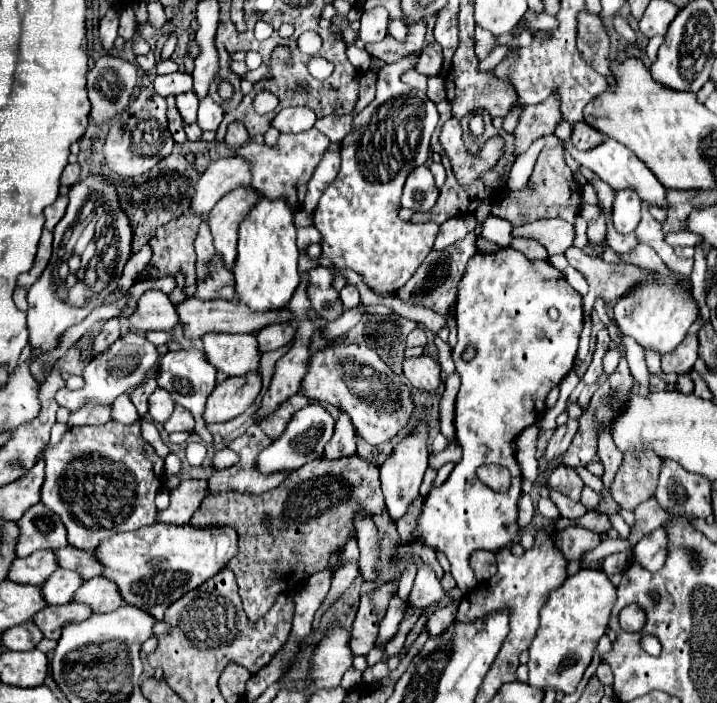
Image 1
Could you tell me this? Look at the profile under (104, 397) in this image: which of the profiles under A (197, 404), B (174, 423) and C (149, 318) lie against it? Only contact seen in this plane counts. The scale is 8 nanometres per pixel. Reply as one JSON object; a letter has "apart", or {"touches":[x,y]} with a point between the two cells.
{"A":{"touches":[155,365]},"B":"apart","C":{"touches":[138,332]}}

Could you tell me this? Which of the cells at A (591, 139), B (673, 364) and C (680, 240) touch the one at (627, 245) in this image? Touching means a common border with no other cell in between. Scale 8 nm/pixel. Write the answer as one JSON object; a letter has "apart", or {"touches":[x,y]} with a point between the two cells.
{"A":"apart","B":"apart","C":"apart"}

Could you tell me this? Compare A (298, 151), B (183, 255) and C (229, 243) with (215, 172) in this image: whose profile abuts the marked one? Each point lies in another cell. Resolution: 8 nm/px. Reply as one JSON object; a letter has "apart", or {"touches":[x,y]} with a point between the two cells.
{"A":{"touches":[250,165]},"B":{"touches":[195,213]},"C":{"touches":[225,195]}}

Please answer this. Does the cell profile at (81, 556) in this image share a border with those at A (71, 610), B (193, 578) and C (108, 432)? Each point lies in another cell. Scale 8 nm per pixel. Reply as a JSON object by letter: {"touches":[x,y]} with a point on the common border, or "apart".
{"A":"apart","B":{"touches":[100,562]},"C":{"touches":[80,549]}}

